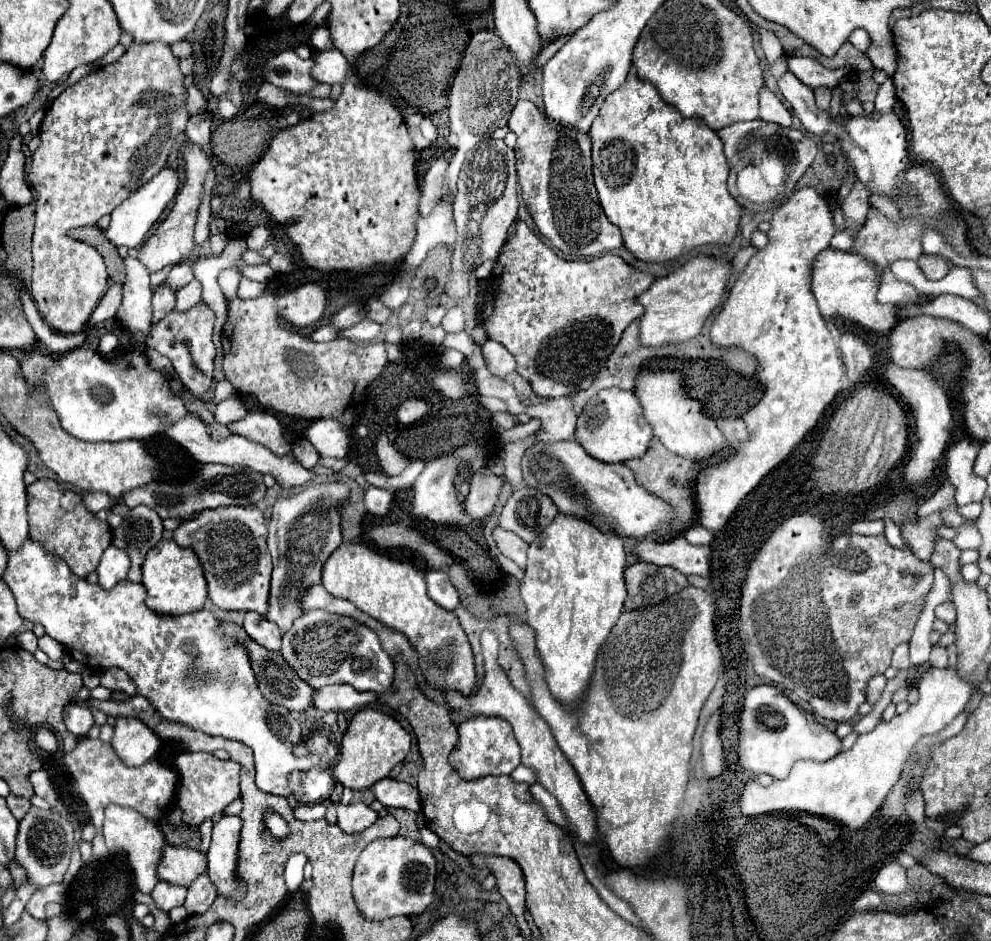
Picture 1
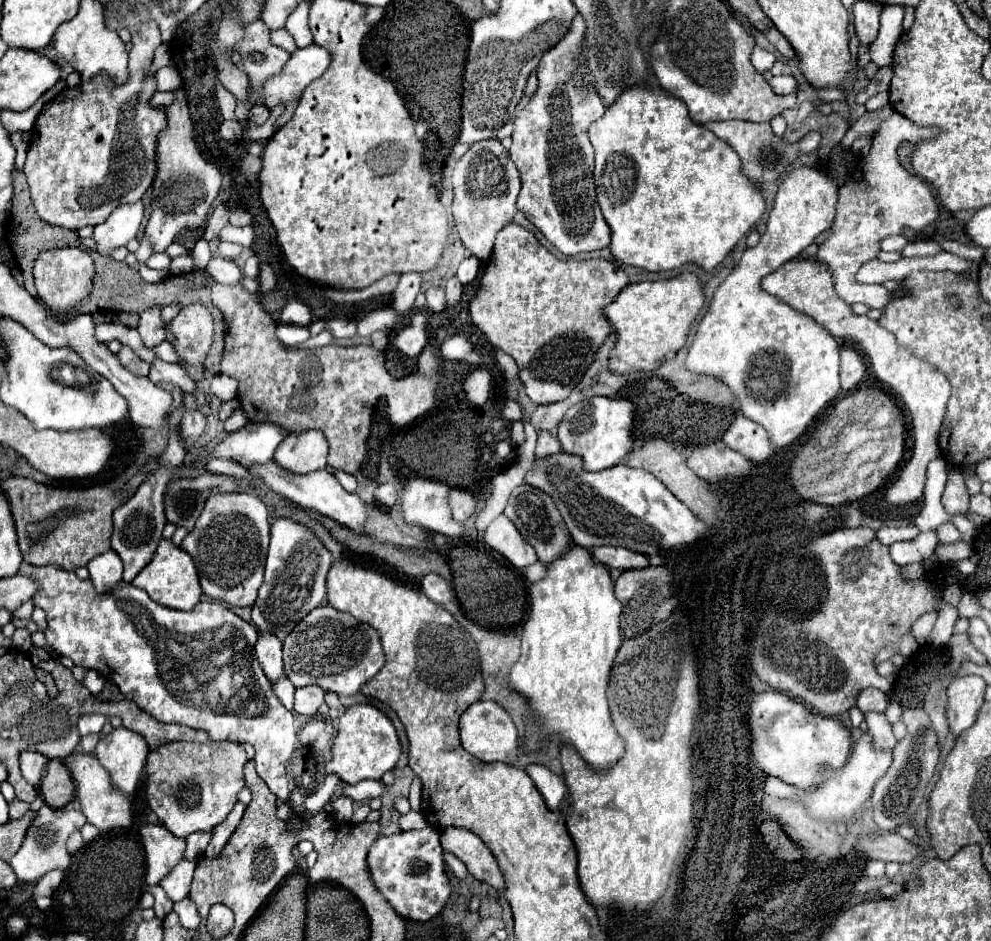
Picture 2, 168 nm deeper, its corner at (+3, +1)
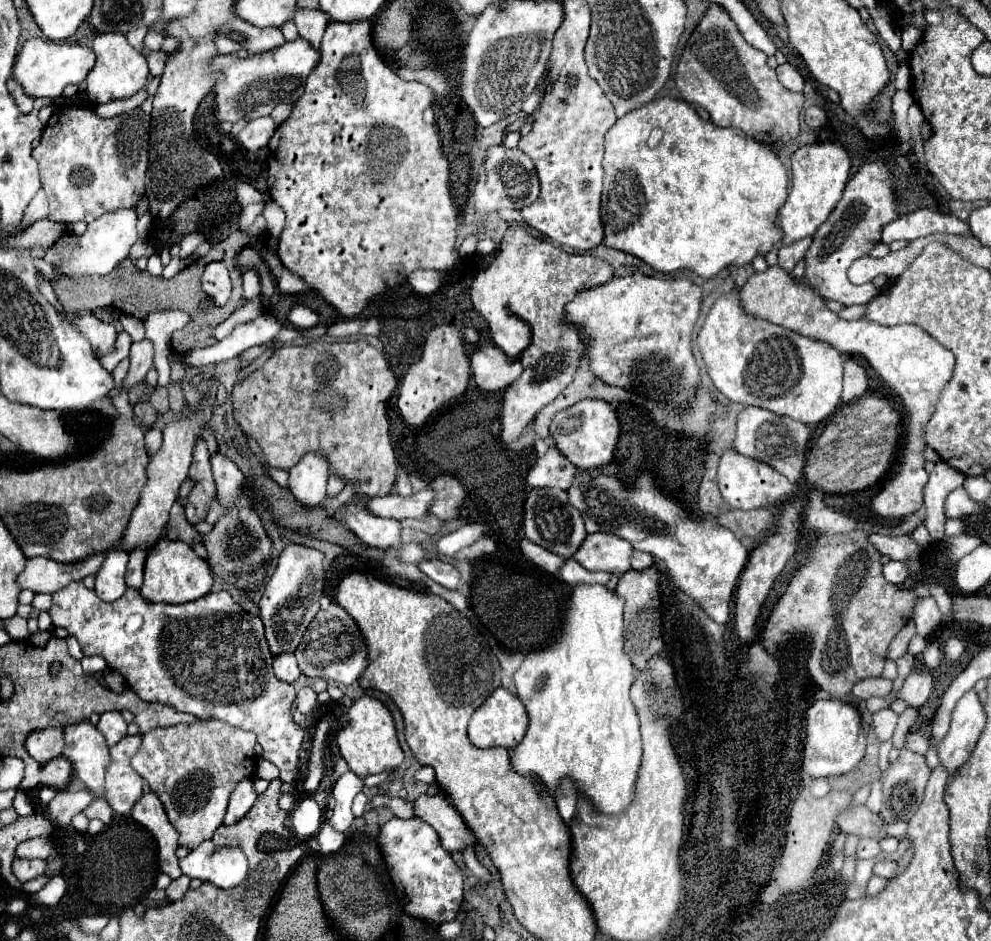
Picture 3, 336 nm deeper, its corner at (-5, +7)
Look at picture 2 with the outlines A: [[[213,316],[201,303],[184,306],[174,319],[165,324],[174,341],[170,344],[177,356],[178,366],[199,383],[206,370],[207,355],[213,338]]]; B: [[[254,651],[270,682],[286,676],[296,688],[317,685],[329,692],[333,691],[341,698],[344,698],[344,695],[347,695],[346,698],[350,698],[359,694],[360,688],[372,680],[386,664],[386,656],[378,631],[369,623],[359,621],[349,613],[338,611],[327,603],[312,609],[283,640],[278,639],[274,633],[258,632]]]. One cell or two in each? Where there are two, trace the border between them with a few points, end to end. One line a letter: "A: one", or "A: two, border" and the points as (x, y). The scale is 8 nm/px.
A: one
B: two, border (283, 640), (282, 667), (285, 675)

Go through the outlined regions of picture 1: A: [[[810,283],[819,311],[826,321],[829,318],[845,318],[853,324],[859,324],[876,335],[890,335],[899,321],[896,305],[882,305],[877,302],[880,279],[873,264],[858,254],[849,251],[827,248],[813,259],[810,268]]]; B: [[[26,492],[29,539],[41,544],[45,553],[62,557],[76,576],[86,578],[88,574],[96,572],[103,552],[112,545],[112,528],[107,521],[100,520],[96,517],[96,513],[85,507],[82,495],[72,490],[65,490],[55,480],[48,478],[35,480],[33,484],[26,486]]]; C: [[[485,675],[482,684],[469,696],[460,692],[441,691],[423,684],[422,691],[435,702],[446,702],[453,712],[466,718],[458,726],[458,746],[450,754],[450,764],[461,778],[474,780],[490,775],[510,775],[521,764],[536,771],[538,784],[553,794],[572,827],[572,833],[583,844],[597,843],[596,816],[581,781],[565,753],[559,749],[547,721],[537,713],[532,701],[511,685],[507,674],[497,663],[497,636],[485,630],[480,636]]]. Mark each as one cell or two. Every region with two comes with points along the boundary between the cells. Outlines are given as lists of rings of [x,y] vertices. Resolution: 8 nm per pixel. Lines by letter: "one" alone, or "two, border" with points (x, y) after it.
A: one
B: one
C: two, border (466, 719), (480, 714), (498, 715), (504, 719), (512, 728), (520, 748), (522, 763)

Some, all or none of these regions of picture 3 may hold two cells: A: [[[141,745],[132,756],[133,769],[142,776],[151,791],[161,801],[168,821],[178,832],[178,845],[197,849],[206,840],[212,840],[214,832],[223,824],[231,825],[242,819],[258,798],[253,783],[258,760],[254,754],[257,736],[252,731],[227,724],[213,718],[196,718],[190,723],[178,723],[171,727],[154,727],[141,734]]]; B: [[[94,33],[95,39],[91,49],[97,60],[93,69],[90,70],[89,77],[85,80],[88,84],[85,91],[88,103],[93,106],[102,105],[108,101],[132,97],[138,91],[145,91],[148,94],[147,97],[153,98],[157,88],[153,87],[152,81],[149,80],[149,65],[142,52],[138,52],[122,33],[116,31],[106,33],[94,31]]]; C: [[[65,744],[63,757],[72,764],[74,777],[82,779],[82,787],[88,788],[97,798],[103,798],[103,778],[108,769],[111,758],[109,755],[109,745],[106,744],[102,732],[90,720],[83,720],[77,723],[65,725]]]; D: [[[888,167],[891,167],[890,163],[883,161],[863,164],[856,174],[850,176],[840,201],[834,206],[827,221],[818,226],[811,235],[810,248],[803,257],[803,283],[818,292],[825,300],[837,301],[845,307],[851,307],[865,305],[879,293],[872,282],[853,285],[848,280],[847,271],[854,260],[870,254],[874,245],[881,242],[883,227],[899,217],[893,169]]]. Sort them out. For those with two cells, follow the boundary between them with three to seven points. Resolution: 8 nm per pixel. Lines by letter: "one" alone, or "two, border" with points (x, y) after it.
A: two, border (253, 775), (244, 776), (229, 792), (223, 823)
B: one
C: one
D: one

